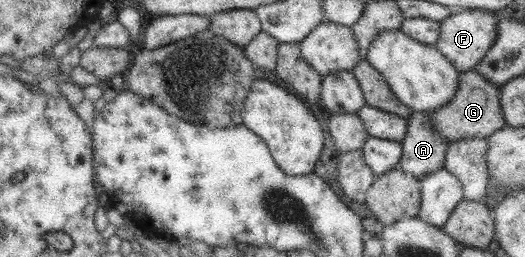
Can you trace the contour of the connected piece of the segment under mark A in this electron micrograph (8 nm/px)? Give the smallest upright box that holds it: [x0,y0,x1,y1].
[398,111,449,179]

